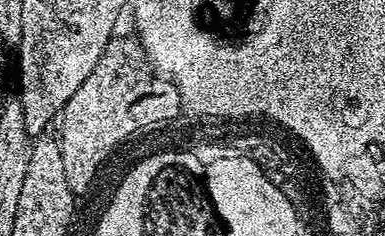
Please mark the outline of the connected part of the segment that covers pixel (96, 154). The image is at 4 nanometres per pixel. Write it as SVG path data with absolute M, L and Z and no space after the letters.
M117 35L110 42L111 47L102 50L102 58L98 58L98 66L90 70L86 82L74 90L70 102L60 111L58 139L62 150L62 167L66 174L66 186L70 186L73 194L81 194L92 184L100 163L119 146L123 140L133 139L137 135L132 129L134 124L124 124L124 114L128 114L126 106L144 94L148 88L147 63L141 59L140 48L136 48L139 39L131 35Z

